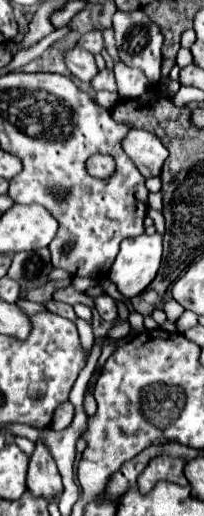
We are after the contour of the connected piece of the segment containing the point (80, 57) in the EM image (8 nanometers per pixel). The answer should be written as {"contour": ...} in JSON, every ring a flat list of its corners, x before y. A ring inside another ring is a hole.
{"contour":[[74,47,72,51,68,51,64,61,66,61,70,73,74,77,78,77,80,81,84,81,84,83,90,83,98,73,98,67,94,63,94,55,80,49,80,47]]}

